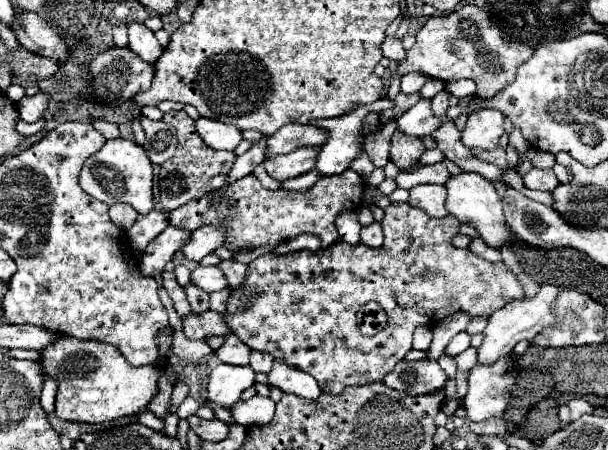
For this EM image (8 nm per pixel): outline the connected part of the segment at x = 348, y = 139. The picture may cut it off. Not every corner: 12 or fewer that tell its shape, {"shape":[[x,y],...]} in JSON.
{"shape":[[374,104],[310,122],[330,139],[320,150],[320,174],[342,174],[364,146],[364,118]]}

